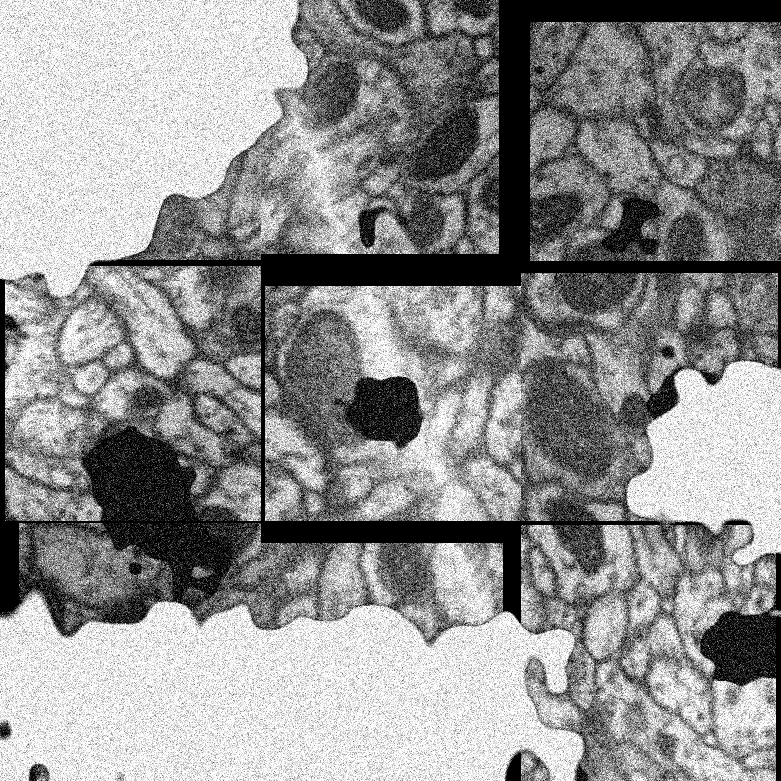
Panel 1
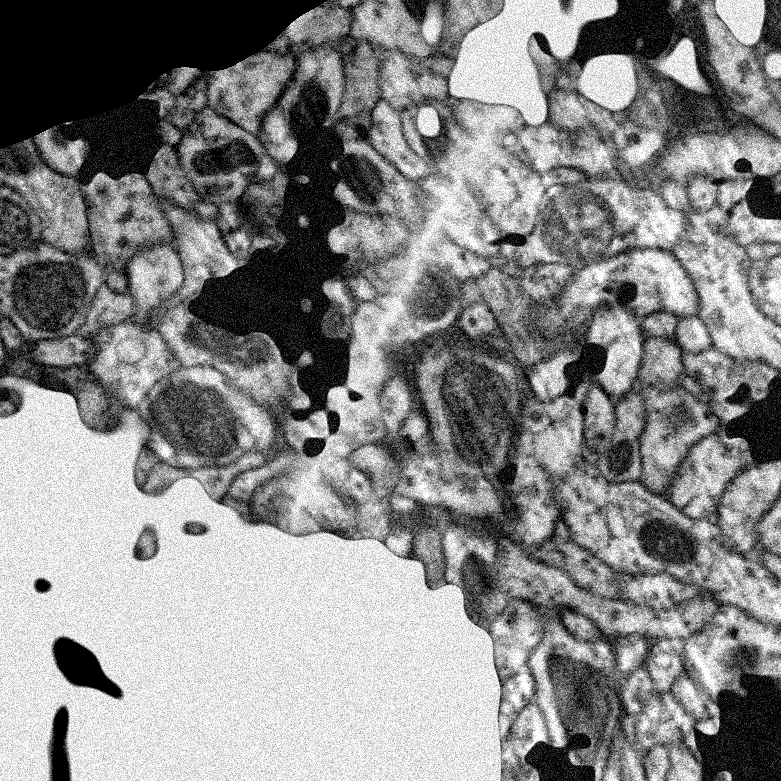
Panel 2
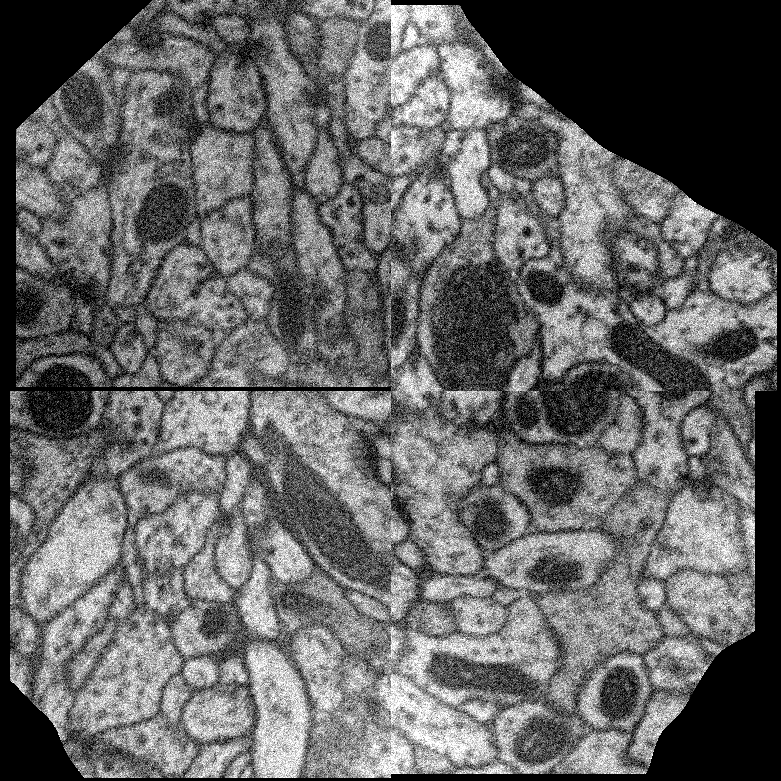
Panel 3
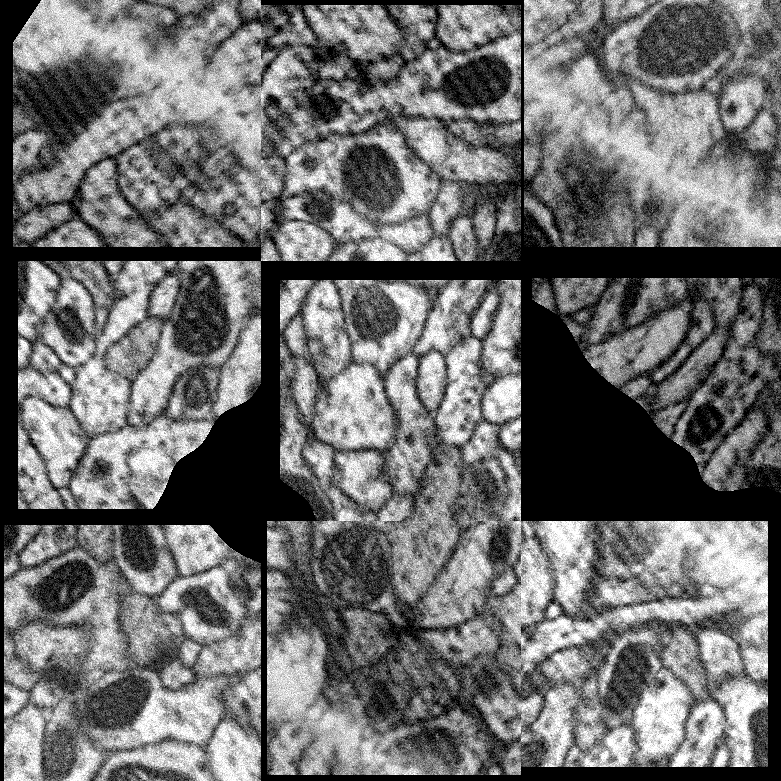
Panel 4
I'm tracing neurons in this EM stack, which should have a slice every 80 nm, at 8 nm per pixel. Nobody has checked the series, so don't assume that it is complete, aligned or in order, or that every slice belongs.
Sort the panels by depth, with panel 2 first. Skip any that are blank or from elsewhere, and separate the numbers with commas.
2, 4, 1, 3

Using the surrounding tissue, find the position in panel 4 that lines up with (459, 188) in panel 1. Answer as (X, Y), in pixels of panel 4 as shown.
(98, 752)

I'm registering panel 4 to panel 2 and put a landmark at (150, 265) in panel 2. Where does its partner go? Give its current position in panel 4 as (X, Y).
(248, 736)

